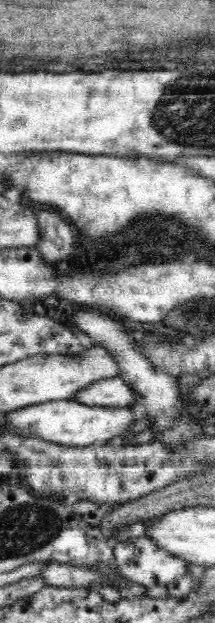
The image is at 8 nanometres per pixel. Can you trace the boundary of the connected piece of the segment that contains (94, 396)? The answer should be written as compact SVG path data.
M111 377L88 385L73 399L88 407L135 408L136 389L118 377Z

